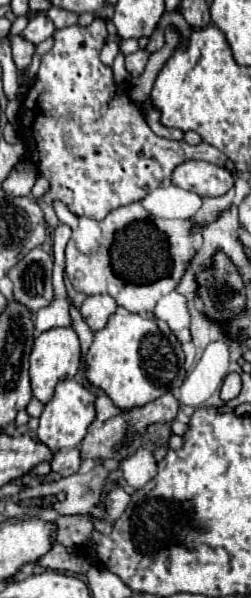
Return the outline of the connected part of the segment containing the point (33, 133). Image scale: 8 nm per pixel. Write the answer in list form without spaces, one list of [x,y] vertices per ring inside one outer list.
[[[96,18],[86,28],[68,26],[52,34],[54,46],[42,56],[38,80],[24,98],[22,122],[18,126],[20,136],[26,136],[28,142],[28,160],[36,164],[40,176],[50,180],[50,192],[44,196],[44,200],[62,200],[70,212],[96,220],[102,220],[108,212],[120,206],[138,202],[158,186],[172,184],[172,170],[186,160],[206,160],[218,166],[224,166],[226,162],[226,156],[206,142],[190,146],[186,142],[160,138],[150,130],[140,108],[128,98],[126,90],[112,80],[112,70],[98,58],[106,36],[106,24],[100,18]]]

